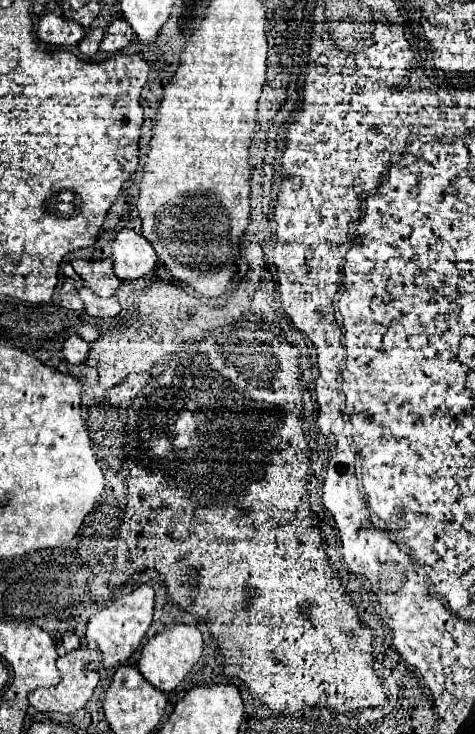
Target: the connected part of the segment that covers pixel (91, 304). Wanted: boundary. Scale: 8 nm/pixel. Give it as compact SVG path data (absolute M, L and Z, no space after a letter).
M81 288L81 290L79 290L79 296L81 296L81 300L83 300L83 304L85 304L85 312L87 312L89 316L113 318L113 316L117 316L119 310L121 310L115 296L111 296L111 298L99 298L99 296L95 296L89 288Z

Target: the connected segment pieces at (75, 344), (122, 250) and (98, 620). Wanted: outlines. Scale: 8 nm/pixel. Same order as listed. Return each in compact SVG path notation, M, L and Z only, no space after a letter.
M77 334L69 336L63 344L63 356L67 358L69 364L81 364L87 360L87 352L89 352L89 344L79 338Z
M123 228L113 240L115 276L121 280L137 280L155 268L157 254L153 246L135 230Z
M143 584L143 586L135 588L131 594L123 596L121 600L113 602L111 606L103 608L101 612L97 612L87 622L87 630L85 630L87 648L99 650L103 656L103 660L101 660L103 666L113 668L113 666L125 662L139 648L141 640L145 638L147 628L151 626L151 618L153 618L153 588Z

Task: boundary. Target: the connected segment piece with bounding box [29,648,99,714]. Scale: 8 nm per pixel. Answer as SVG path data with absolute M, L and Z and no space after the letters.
M79 648L71 654L59 656L57 670L61 672L61 682L57 686L39 688L39 690L31 692L29 704L39 712L61 712L61 714L75 714L77 710L85 708L85 704L93 696L95 686L99 684L99 674L89 670L89 664L91 664L91 650L87 650L87 648Z

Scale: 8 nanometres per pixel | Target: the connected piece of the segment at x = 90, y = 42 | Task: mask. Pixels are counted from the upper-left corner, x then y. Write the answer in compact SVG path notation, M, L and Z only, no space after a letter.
M93 28L81 42L79 42L79 50L85 56L93 56L99 50L99 42L103 38L103 30L101 28Z

